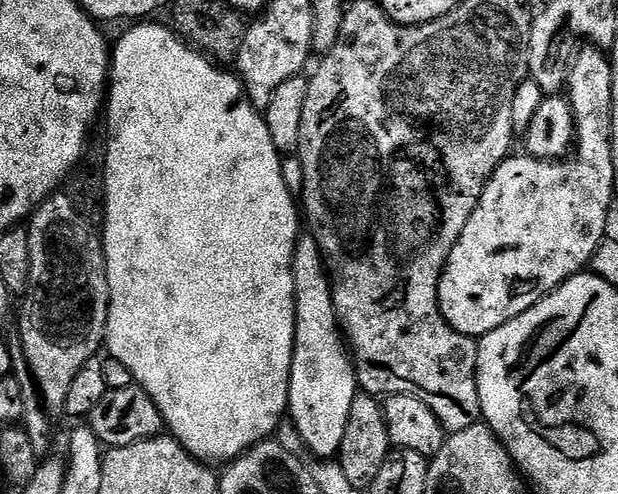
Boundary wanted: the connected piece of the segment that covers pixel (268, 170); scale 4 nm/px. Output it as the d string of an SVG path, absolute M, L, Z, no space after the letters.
M147 20L132 25L132 30L125 31L123 39L114 43L111 56L109 95L105 100L107 130L111 133L111 143L105 149L107 215L101 225L107 279L111 289L105 350L110 357L125 364L132 379L141 389L149 392L161 412L170 437L204 464L226 464L234 462L257 443L268 441L278 431L289 410L291 365L297 333L293 260L301 237L301 210L296 195L285 184L284 159L273 144L273 136L269 136L267 119L249 100L238 73L231 71L230 74L227 71L230 69L216 64L177 36L170 25L158 26L155 22Z

